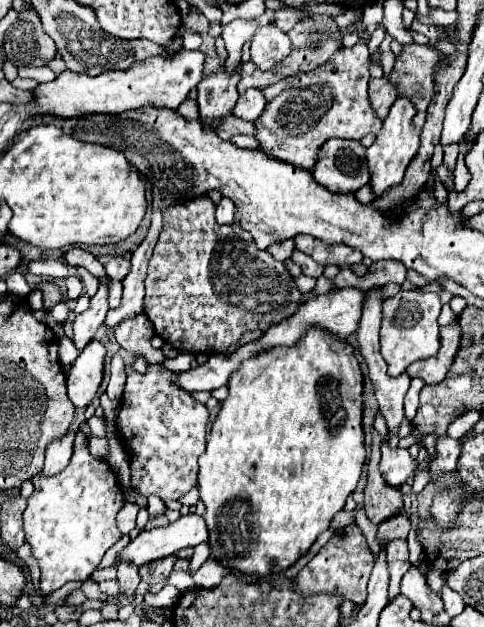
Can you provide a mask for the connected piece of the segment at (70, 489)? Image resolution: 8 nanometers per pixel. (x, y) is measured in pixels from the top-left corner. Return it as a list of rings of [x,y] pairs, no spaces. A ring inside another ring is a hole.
[[[82,430],[76,432],[74,440],[74,454],[68,462],[68,466],[56,474],[56,476],[34,476],[34,494],[28,500],[28,506],[24,510],[24,532],[32,546],[32,554],[40,564],[42,576],[40,576],[40,590],[44,594],[64,586],[70,580],[86,580],[100,564],[104,552],[120,540],[122,532],[116,528],[116,514],[124,506],[124,494],[118,486],[118,480],[114,472],[110,470],[108,462],[94,458],[88,452],[88,438]]]

